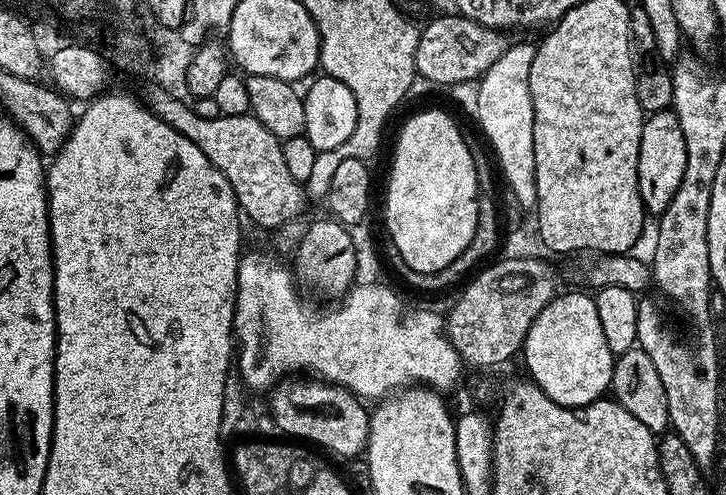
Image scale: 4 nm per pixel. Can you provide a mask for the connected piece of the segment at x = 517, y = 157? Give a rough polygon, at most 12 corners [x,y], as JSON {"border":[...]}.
{"border":[[512,42],[478,80],[478,116],[516,200],[536,207],[530,66]]}

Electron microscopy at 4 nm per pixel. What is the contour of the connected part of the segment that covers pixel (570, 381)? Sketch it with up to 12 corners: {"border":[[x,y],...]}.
{"border":[[564,290],[534,318],[532,383],[567,408],[611,389],[596,301]]}

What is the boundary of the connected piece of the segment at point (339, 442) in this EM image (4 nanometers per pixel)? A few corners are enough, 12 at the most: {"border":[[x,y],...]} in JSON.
{"border":[[319,378],[271,389],[272,420],[336,456],[367,449],[361,397]]}

